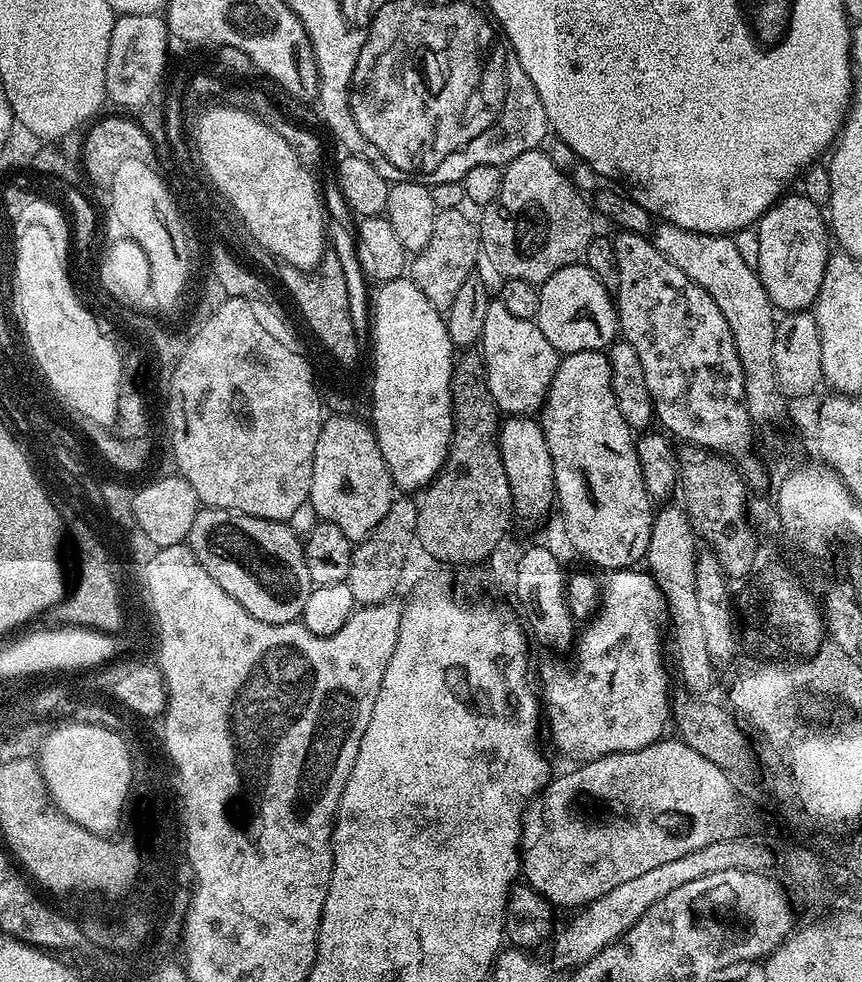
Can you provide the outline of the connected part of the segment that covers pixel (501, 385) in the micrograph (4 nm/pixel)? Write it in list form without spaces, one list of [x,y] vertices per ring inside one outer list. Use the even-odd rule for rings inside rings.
[[[493,299],[478,344],[482,349],[488,389],[497,409],[508,416],[539,413],[548,399],[548,387],[562,356],[546,342],[546,334],[542,334],[535,320],[514,318],[502,301]]]

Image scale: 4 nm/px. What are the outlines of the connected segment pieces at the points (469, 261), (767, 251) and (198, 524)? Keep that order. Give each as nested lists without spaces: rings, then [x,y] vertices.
[[[460,208],[437,211],[434,235],[431,236],[430,242],[426,242],[421,252],[411,257],[410,279],[418,286],[418,290],[422,290],[422,294],[426,294],[426,298],[434,307],[444,310],[454,302],[454,294],[462,290],[462,282],[466,282],[466,278],[473,275],[475,268],[472,267],[481,256],[480,229],[474,220]]]
[[[785,194],[764,211],[755,225],[754,267],[760,273],[773,309],[780,311],[781,308],[781,313],[803,312],[816,303],[830,253],[830,228],[825,213],[823,216],[820,212],[823,212],[821,205],[810,202],[810,198]]]
[[[204,506],[196,513],[186,543],[210,578],[214,578],[214,582],[218,582],[218,586],[222,586],[222,590],[234,598],[234,602],[254,614],[254,618],[271,624],[291,624],[299,621],[302,610],[306,610],[306,598],[310,598],[314,585],[310,570],[306,570],[301,537],[296,537],[287,526],[287,523],[279,520],[243,516],[240,512]]]

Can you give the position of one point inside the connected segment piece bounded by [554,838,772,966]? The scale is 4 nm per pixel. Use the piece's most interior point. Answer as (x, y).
(597, 925)

